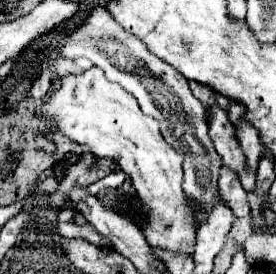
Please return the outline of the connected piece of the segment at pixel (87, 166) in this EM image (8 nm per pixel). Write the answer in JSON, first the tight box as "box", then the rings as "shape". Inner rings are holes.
{"box":[49,153,111,207],"shape":[[[83,153],[83,157],[67,169],[67,175],[63,177],[63,181],[59,181],[59,191],[49,197],[49,203],[55,205],[55,207],[61,207],[63,205],[63,195],[69,195],[69,191],[75,185],[87,187],[87,185],[95,183],[97,179],[101,179],[109,173],[111,171],[107,171],[107,167],[97,165],[97,157],[93,153]]]}

